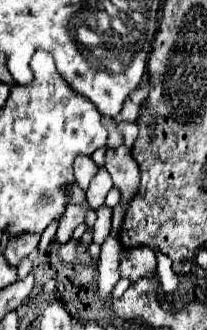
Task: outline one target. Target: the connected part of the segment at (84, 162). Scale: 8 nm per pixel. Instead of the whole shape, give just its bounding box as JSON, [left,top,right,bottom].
[74,155,96,191]

